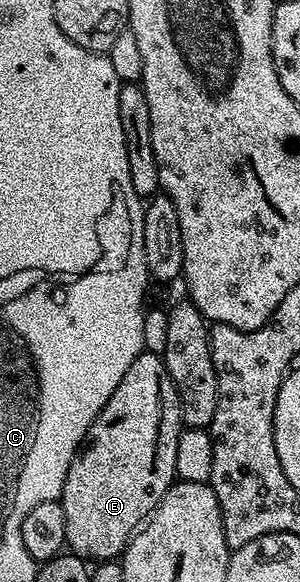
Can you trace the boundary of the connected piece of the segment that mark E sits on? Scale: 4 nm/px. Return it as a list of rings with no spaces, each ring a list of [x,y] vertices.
[[[142,353],[139,357],[135,357],[135,361],[131,361],[131,369],[127,369],[127,373],[123,373],[123,381],[119,381],[119,389],[115,389],[115,393],[111,393],[111,401],[107,401],[107,405],[103,405],[103,409],[89,426],[89,434],[85,436],[81,450],[77,452],[67,469],[67,481],[63,485],[63,493],[59,502],[67,517],[65,542],[72,554],[79,555],[86,561],[113,561],[124,552],[130,539],[137,534],[145,520],[153,514],[153,510],[161,503],[161,498],[169,493],[170,487],[175,482],[175,445],[182,430],[181,402],[177,399],[177,390],[165,368],[164,358],[157,353]]]

